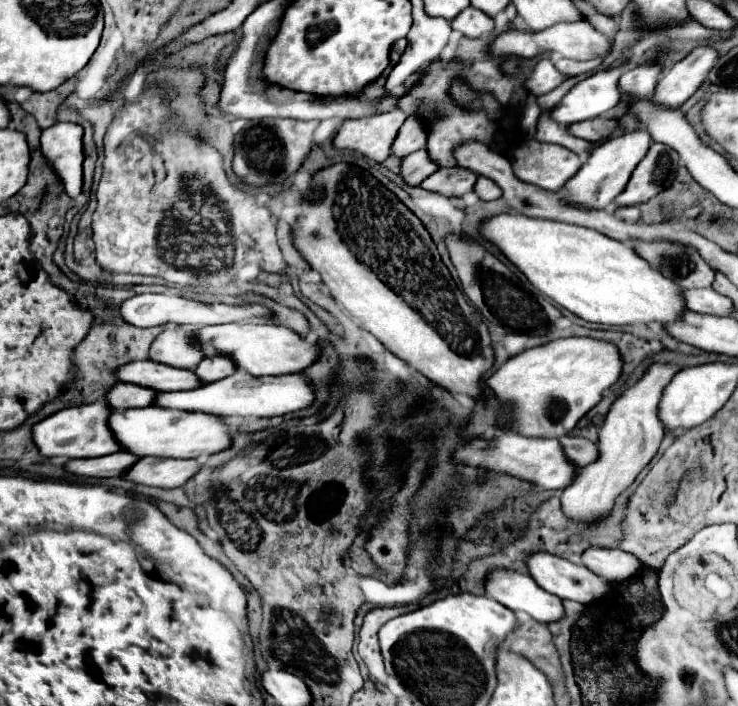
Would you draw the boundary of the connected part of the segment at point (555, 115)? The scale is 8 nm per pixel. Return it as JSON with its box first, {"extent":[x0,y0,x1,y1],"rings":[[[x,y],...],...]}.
{"extent":[551,58,631,126],"rings":[[[631,58],[619,64],[617,68],[593,74],[585,80],[581,80],[577,86],[565,94],[565,98],[551,110],[551,118],[557,122],[563,122],[565,126],[599,118],[613,110],[619,104],[619,90],[617,82],[621,74],[629,68]]]}

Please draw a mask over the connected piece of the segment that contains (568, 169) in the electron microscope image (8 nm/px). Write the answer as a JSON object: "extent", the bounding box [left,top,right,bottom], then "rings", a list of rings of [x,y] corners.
{"extent":[507,140,581,190],"rings":[[[525,140],[507,152],[513,174],[545,190],[561,190],[569,178],[581,168],[579,156],[557,144],[543,144],[537,140]]]}

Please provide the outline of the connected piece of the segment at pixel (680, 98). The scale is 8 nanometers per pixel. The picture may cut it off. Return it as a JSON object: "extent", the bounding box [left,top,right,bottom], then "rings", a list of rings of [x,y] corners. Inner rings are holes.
{"extent":[653,46,719,106],"rings":[[[699,46],[691,50],[681,62],[661,74],[653,96],[657,96],[661,104],[681,106],[697,92],[717,58],[719,52],[711,46]]]}

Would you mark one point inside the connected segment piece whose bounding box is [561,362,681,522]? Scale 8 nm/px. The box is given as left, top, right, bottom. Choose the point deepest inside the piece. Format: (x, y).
(632, 432)

